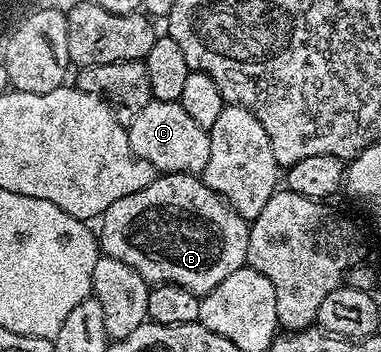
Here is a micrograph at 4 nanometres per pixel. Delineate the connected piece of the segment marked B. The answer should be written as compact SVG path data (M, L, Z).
M190 172L156 175L149 186L117 198L98 224L102 255L133 266L151 286L176 284L205 294L221 286L233 270L247 264L251 233L248 221L242 220L198 175Z

